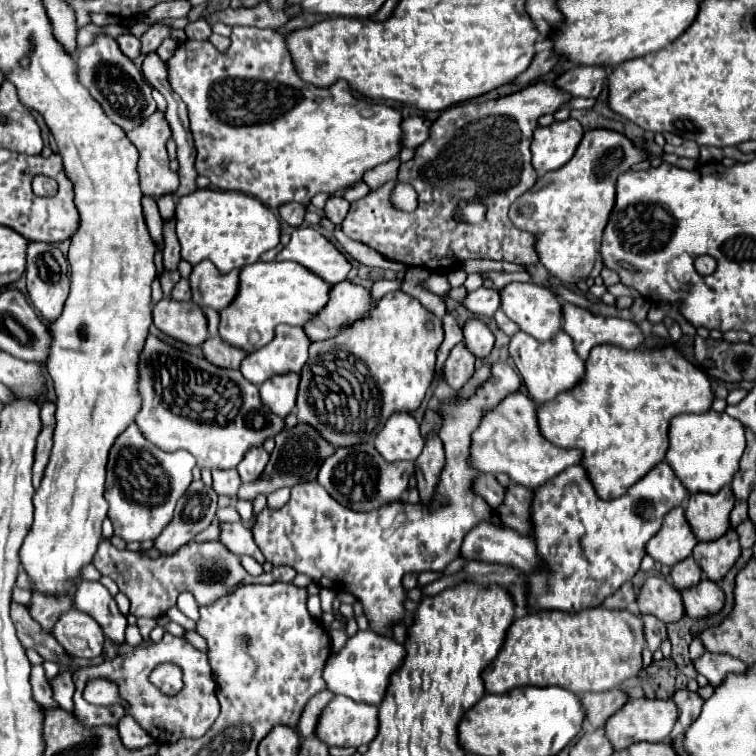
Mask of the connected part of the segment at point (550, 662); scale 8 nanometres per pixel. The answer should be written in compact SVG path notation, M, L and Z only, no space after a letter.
M591 607L579 613L557 609L529 611L507 629L499 655L481 673L487 693L507 693L513 687L563 687L575 695L609 691L637 677L643 667L643 623L629 611Z

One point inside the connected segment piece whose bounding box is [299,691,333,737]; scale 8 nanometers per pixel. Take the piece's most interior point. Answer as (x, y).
(308, 720)

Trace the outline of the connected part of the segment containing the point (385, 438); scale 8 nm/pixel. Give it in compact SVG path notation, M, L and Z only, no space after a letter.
M393 413L377 435L375 447L387 461L415 461L423 449L419 423L411 413Z

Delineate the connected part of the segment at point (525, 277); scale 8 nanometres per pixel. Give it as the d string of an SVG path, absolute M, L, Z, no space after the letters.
M487 271L487 273L481 273L483 277L491 277L495 287L501 289L501 287L507 287L509 283L515 283L515 281L531 281L531 275L527 271L521 271L521 273L497 273L497 271Z

